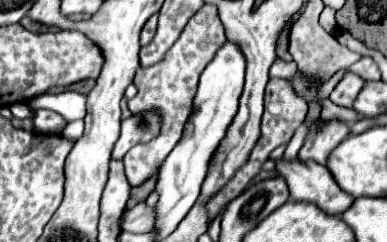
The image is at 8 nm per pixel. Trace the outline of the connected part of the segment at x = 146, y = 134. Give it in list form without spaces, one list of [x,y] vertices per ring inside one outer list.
[[[142,115],[142,117],[128,117],[122,121],[120,139],[114,145],[112,159],[124,159],[124,155],[138,143],[146,143],[158,135],[158,117],[156,115]]]

